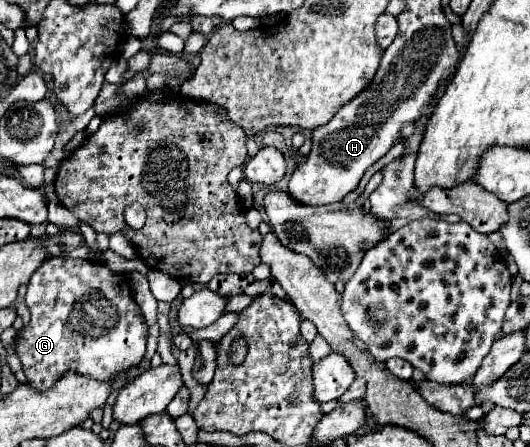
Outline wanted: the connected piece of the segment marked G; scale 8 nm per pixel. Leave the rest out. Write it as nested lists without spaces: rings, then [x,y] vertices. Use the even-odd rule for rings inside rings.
[[[49,257],[29,279],[25,301],[31,311],[31,321],[17,339],[17,355],[29,383],[35,389],[45,391],[53,387],[53,383],[57,383],[57,379],[69,371],[97,381],[111,381],[119,373],[139,365],[145,357],[147,323],[137,313],[131,283],[125,275],[111,273],[103,263],[89,259]]]

